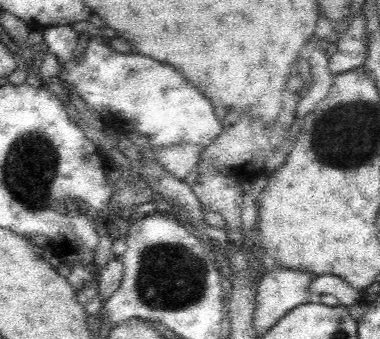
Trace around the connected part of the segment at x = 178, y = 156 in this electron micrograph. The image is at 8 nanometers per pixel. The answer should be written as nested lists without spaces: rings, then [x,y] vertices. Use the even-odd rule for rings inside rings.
[[[177,143],[156,148],[154,156],[158,164],[171,176],[177,180],[184,180],[198,166],[201,151],[199,145]]]

